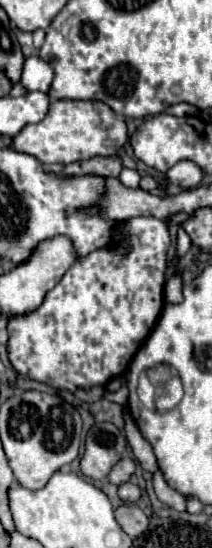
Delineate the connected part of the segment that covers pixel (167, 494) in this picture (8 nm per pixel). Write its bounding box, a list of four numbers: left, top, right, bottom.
[154,470,186,512]

